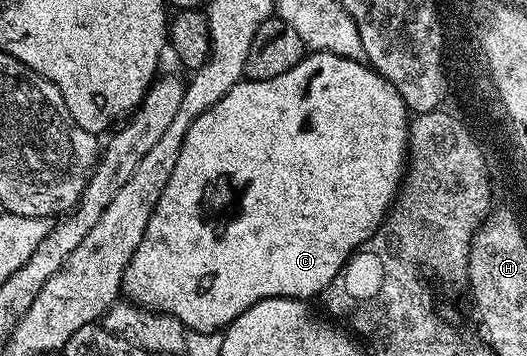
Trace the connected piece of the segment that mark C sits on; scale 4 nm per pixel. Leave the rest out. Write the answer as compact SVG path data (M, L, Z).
M326 50L306 53L299 64L295 64L295 68L274 78L238 82L235 88L231 88L231 92L227 92L227 96L223 96L223 100L207 108L207 112L203 112L203 116L196 118L191 128L187 128L179 160L175 160L175 172L171 172L171 180L167 180L167 188L163 188L151 212L151 220L147 220L143 240L125 269L121 281L124 297L149 310L175 316L175 320L182 322L186 331L199 334L224 331L235 319L243 316L247 308L268 298L313 300L316 294L318 297L385 221L407 166L410 121L411 111L405 107L403 96L399 96L399 92L382 74L378 74L364 61L344 58Z

